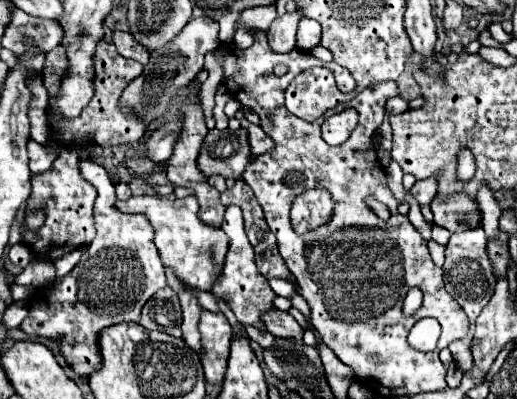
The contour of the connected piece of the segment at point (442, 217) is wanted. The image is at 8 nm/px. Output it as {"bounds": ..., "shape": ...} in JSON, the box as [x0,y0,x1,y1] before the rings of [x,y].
{"bounds":[430,196,482,232],"shape":[[[436,196],[430,202],[430,208],[434,224],[446,228],[448,232],[464,232],[464,228],[478,228],[482,224],[480,206],[476,200],[468,200],[468,196]]]}

